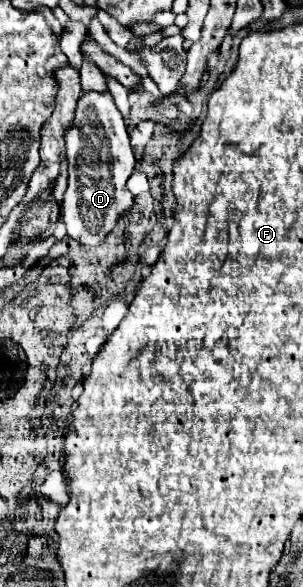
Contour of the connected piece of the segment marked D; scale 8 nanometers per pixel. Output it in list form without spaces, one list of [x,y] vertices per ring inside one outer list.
[[[109,92],[107,94],[81,94],[77,102],[77,110],[75,110],[75,126],[67,130],[65,142],[67,142],[67,158],[69,158],[69,186],[61,202],[63,222],[67,228],[67,236],[77,240],[83,250],[91,250],[93,246],[99,246],[113,232],[117,220],[133,208],[133,200],[135,200],[133,194],[125,186],[129,176],[133,174],[135,156],[129,144],[127,124],[121,112],[117,110]]]

